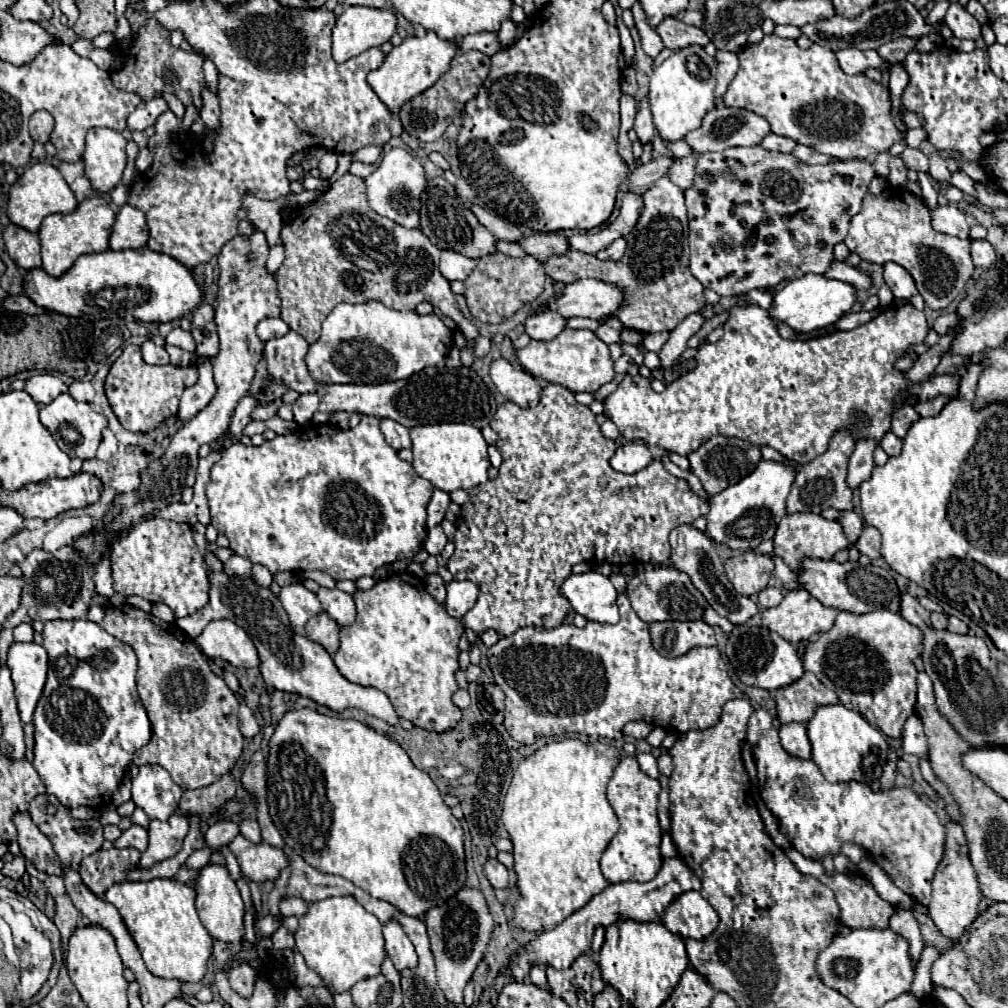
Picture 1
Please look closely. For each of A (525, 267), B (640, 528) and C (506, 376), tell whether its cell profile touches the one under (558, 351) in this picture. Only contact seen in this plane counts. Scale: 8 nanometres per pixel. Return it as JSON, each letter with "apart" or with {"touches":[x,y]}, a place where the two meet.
{"A":"apart","B":{"touches":[563,386]},"C":{"touches":[526,369]}}

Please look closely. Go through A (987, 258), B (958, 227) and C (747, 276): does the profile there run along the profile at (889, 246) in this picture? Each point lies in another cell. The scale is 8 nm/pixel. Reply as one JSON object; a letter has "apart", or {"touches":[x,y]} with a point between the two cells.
{"A":{"touches":[971,255]},"B":{"touches":[942,232]},"C":{"touches":[854,216]}}

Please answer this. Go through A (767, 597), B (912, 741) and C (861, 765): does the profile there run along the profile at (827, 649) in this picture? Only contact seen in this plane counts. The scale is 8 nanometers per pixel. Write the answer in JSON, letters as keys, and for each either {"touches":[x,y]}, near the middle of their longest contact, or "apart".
{"A":"apart","B":{"touches":[904,724]},"C":{"touches":[863,716]}}

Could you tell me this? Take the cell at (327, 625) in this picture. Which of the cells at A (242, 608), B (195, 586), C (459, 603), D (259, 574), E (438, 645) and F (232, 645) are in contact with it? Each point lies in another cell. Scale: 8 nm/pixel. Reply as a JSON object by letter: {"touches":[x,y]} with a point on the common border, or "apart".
{"A":{"touches":[320,645]},"B":"apart","C":"apart","D":"apart","E":{"touches":[339,642]},"F":"apart"}

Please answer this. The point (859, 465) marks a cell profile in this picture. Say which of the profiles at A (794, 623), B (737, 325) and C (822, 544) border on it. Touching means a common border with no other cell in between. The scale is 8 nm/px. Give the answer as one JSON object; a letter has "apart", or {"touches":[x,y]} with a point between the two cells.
{"A":"apart","B":{"touches":[868,437]},"C":"apart"}

